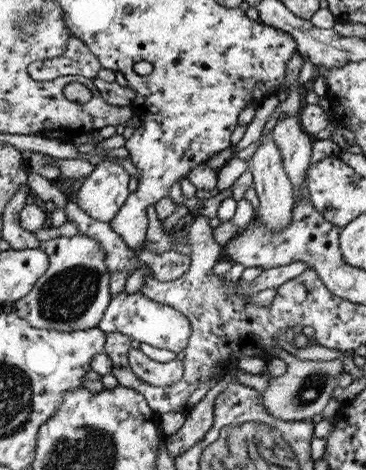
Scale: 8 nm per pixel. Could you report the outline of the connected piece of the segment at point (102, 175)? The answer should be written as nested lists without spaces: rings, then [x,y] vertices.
[[[104,160],[77,185],[75,203],[92,219],[110,223],[126,203],[130,175],[122,164]]]

